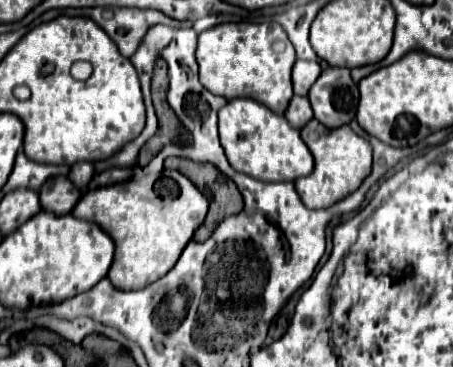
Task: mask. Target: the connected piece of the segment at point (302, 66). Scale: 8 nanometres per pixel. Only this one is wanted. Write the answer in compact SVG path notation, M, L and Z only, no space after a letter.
M297 61L293 67L293 91L295 95L307 95L307 89L315 83L315 77L319 77L321 67L317 61Z

